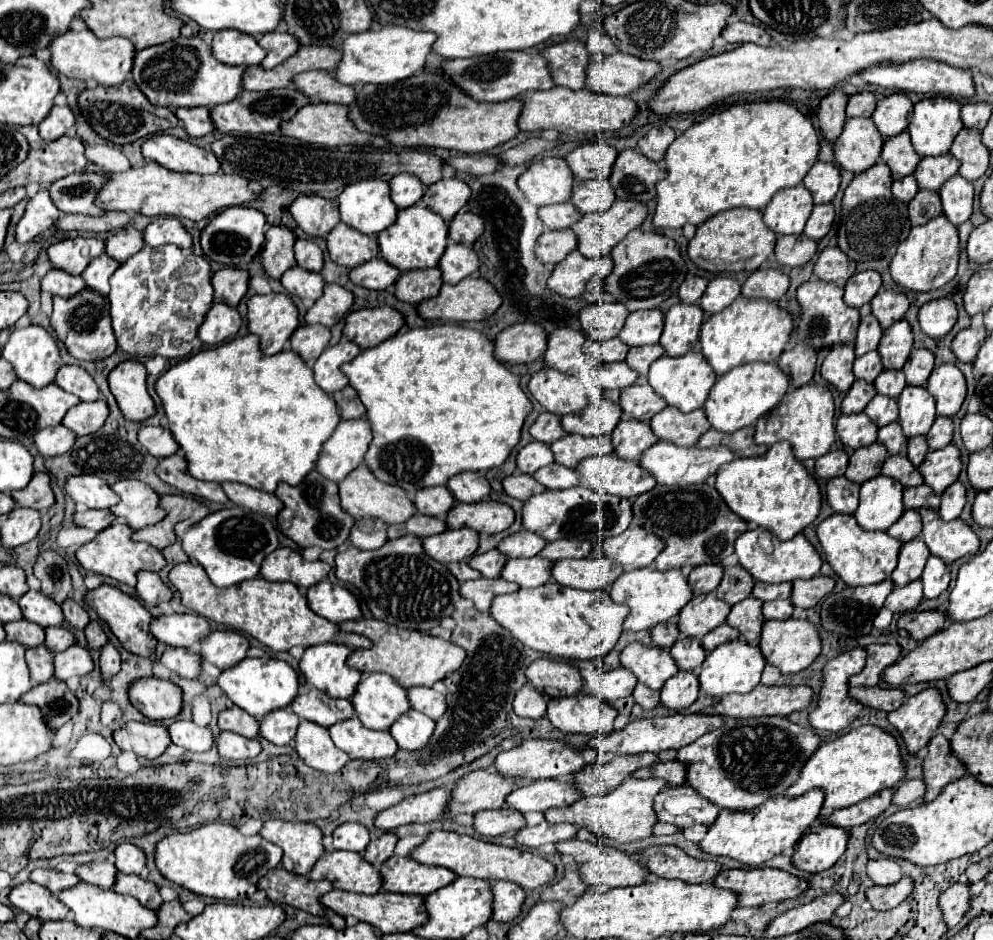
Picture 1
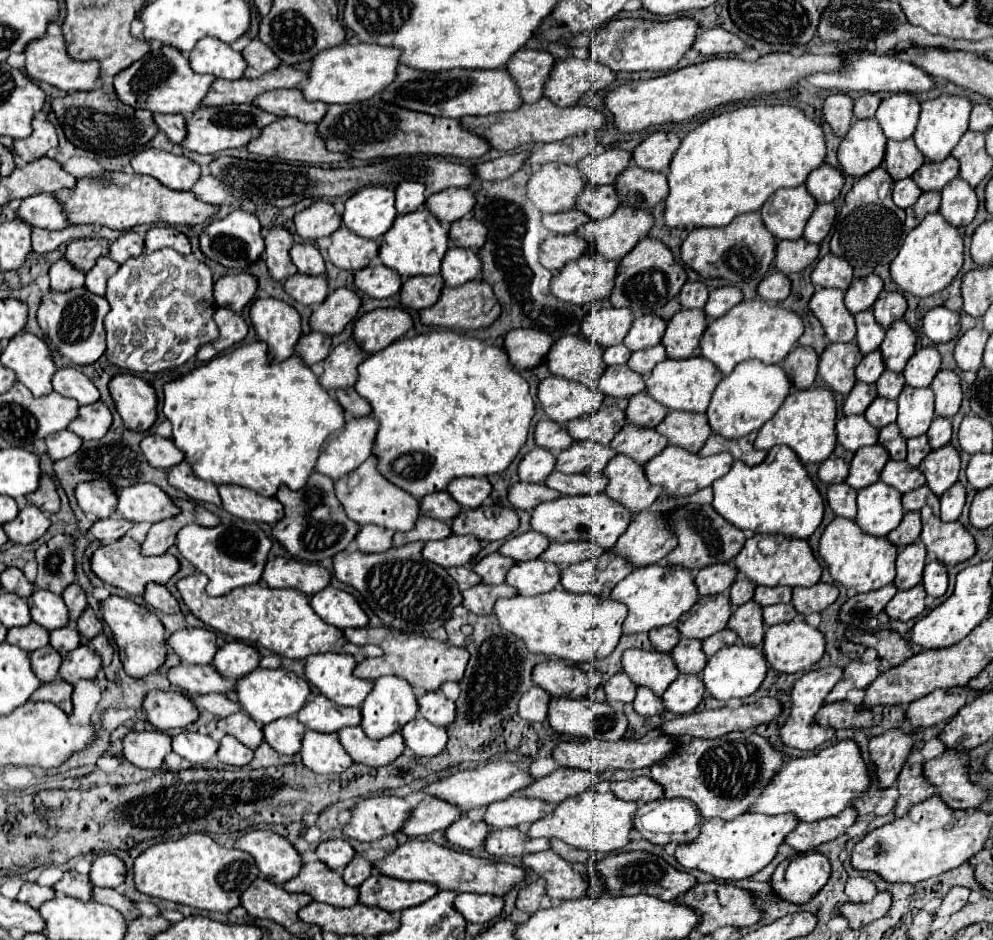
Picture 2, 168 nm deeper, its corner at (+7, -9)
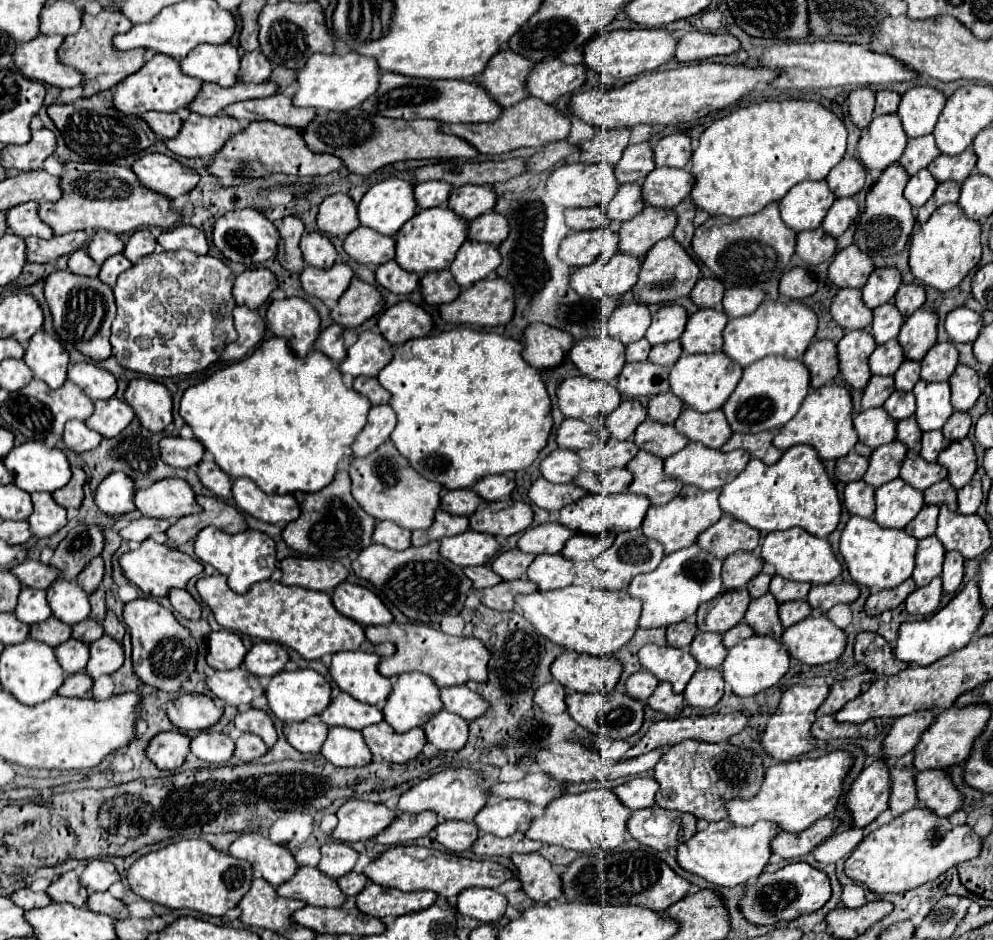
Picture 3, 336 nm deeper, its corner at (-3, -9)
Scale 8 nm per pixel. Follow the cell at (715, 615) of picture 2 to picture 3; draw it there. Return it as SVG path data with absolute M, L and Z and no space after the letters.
M746 588L724 592L698 608L696 626L700 632L724 634L744 618L748 604L750 594Z

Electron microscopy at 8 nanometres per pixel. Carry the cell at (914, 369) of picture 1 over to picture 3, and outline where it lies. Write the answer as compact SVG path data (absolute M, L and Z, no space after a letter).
M950 342L934 344L920 364L922 364L922 380L944 382L952 376L958 364L958 350Z

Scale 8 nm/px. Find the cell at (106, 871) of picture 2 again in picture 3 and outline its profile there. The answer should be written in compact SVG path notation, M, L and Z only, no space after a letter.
M90 860L84 874L80 876L82 884L88 888L88 892L104 892L108 890L114 882L120 880L120 874L116 866L108 860Z

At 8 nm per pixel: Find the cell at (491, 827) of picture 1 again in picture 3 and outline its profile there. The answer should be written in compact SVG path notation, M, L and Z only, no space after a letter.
M440 822L432 836L450 852L464 852L478 840L474 822Z

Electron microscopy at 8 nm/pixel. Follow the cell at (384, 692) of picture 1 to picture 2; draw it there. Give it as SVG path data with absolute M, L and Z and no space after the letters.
M382 676L362 704L362 726L370 738L384 738L408 724L418 712L414 688L398 676Z

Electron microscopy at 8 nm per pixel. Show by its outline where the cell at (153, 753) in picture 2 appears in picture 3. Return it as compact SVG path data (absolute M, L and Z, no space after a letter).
M178 730L160 732L146 746L148 760L154 762L154 766L160 770L180 768L188 752L190 752L190 736Z

